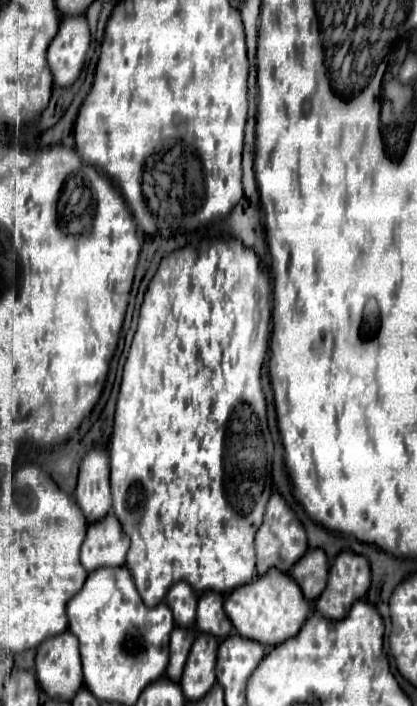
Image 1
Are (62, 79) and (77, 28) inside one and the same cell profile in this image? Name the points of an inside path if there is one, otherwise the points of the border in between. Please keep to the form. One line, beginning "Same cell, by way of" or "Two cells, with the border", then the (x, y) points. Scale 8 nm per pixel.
Same cell, by way of (78, 58)

